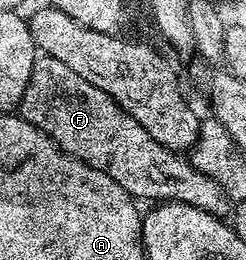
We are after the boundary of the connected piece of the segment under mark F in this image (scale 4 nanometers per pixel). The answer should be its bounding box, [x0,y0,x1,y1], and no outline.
[20,56,228,218]

